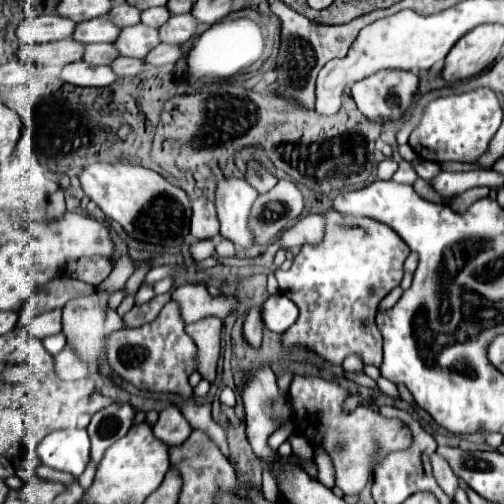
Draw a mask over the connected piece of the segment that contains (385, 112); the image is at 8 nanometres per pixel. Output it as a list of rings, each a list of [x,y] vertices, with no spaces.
[[[379,70],[377,74],[355,82],[351,86],[351,98],[355,100],[359,112],[371,122],[385,122],[385,120],[399,120],[413,102],[413,96],[419,90],[419,78],[413,72],[399,72],[399,70]]]

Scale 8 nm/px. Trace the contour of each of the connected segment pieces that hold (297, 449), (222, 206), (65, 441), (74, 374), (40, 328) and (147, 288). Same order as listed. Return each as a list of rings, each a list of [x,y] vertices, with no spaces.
[[[293,434],[291,438],[289,438],[289,442],[291,442],[291,446],[293,446],[293,452],[297,454],[297,456],[301,456],[301,458],[313,458],[313,446],[311,446],[311,442],[305,438],[305,436],[301,436],[301,434]]]
[[[225,176],[215,188],[215,208],[221,224],[221,236],[231,240],[235,248],[257,246],[251,230],[247,230],[247,214],[257,198],[257,190],[243,178]]]
[[[55,430],[43,438],[43,442],[37,446],[37,454],[45,466],[79,478],[89,464],[87,430]]]
[[[65,346],[65,350],[55,356],[55,372],[61,380],[79,380],[81,378],[81,362],[69,346]]]
[[[61,308],[43,312],[35,316],[35,320],[37,320],[37,338],[45,338],[61,332]]]
[[[143,282],[143,284],[139,286],[139,290],[137,290],[137,296],[135,296],[135,306],[147,304],[147,302],[149,302],[153,296],[155,296],[155,292],[153,292],[153,284]]]

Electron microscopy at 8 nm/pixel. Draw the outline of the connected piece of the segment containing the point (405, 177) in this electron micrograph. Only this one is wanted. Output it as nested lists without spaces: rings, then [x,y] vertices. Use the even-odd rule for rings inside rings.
[[[401,162],[399,164],[399,170],[395,172],[395,176],[393,176],[393,180],[395,182],[403,182],[403,184],[413,184],[415,180],[417,180],[417,172],[415,172],[415,168],[411,166],[411,162]]]

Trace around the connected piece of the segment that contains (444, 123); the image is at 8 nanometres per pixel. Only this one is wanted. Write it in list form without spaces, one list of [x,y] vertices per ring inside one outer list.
[[[487,88],[463,94],[463,100],[445,100],[445,104],[429,104],[423,112],[421,124],[413,130],[409,146],[419,158],[431,162],[443,160],[477,160],[487,150],[491,138],[501,126],[501,104],[487,102]]]

